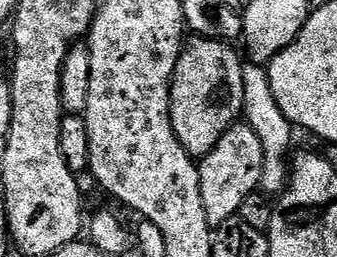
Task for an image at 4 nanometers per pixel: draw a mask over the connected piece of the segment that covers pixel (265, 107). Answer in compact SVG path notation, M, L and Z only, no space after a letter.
M251 62L245 63L242 90L244 91L243 119L254 130L254 134L258 134L258 142L262 142L262 158L264 161L262 162L262 178L260 179L259 191L269 198L276 198L287 188L290 179L290 155L288 156L288 151L292 148L294 125L288 121L286 114L282 114L278 102L274 102L274 90L270 90L270 78L268 77L267 67Z

